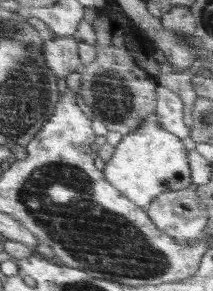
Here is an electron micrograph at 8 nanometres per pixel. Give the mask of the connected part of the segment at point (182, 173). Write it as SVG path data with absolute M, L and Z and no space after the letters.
M155 113L146 118L140 128L122 137L101 171L118 192L142 210L146 210L159 195L167 191L180 191L190 184L186 150L178 136L158 123Z

